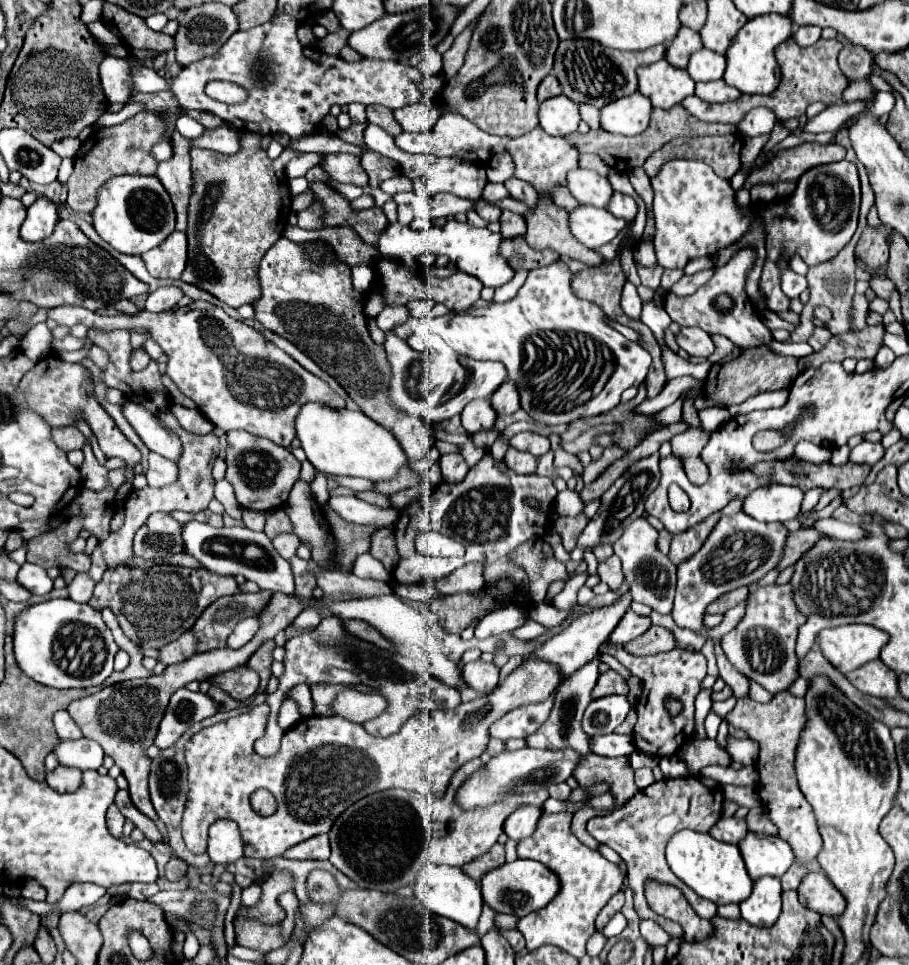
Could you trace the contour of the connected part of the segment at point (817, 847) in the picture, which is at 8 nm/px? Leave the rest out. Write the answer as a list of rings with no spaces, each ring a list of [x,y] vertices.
[[[780,692],[772,698],[768,704],[758,704],[752,698],[740,698],[732,712],[726,716],[728,724],[742,728],[748,732],[750,738],[754,738],[760,744],[760,758],[758,758],[758,774],[760,784],[758,792],[762,798],[762,804],[766,806],[772,822],[780,830],[780,838],[786,840],[796,856],[796,862],[804,864],[810,860],[816,860],[818,852],[822,850],[822,838],[816,828],[816,818],[812,812],[812,806],[796,786],[796,774],[794,774],[794,750],[798,744],[800,730],[806,722],[804,714],[804,698],[796,698],[788,692]]]

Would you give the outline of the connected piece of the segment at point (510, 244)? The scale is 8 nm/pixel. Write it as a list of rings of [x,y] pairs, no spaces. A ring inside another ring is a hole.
[[[524,238],[502,240],[502,244],[500,244],[500,254],[502,254],[502,258],[510,264],[510,268],[512,268],[514,272],[540,268],[540,266],[544,266],[544,264],[548,264],[548,262],[554,262],[554,258],[558,258],[556,252],[550,252],[550,250],[538,252],[538,250],[530,248]]]

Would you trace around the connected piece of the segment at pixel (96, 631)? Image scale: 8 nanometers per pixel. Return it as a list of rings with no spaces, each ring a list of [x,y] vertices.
[[[70,598],[34,604],[18,614],[14,630],[14,654],[18,666],[38,684],[52,688],[88,688],[100,686],[114,666],[118,646],[100,610],[88,604],[76,604]]]

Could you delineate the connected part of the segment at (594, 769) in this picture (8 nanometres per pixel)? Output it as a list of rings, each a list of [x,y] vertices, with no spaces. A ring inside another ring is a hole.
[[[588,752],[574,768],[572,776],[578,780],[580,786],[590,786],[594,782],[610,782],[612,792],[618,798],[616,808],[620,808],[624,802],[628,802],[628,798],[632,798],[638,792],[634,784],[634,770],[628,766],[626,756],[604,758],[604,756]]]

